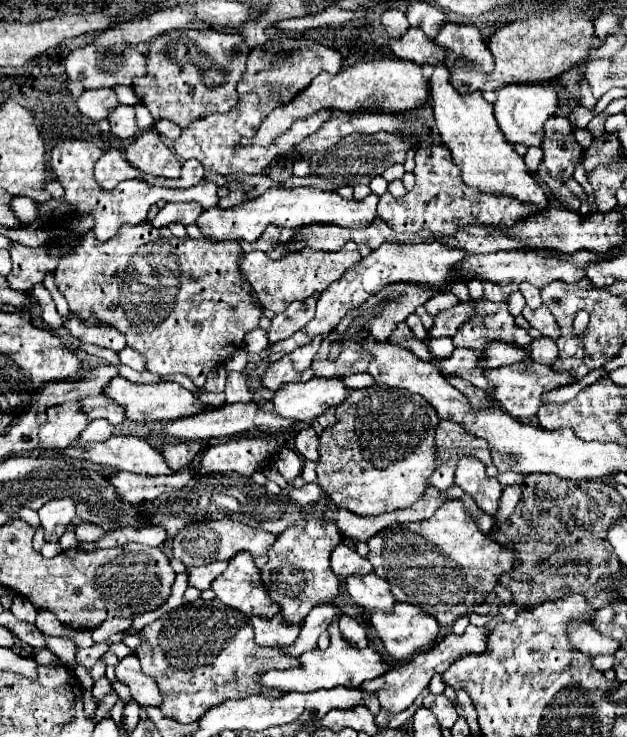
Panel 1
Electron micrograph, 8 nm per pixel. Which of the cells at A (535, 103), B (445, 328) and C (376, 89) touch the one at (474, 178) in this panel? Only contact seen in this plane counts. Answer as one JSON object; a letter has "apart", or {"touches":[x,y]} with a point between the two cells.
{"A":{"touches":[499,126]},"B":"apart","C":{"touches":[428,90]}}

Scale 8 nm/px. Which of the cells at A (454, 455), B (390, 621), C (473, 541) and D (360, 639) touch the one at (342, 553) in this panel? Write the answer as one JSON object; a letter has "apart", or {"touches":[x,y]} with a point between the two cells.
{"A":"apart","B":"apart","C":{"touches":[370,562]},"D":"apart"}

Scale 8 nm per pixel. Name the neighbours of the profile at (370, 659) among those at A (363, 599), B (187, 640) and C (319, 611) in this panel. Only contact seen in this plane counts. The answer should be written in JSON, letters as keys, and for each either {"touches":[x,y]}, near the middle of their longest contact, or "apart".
{"A":"apart","B":{"touches":[278,669]},"C":{"touches":[307,651]}}

